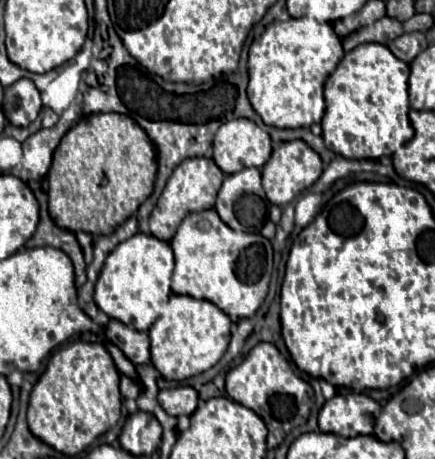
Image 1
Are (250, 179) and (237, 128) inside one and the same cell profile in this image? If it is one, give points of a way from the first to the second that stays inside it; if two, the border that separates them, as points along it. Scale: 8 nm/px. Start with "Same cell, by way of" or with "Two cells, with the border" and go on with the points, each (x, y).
Two cells, with the border (225, 174), (231, 175), (248, 167), (257, 167), (259, 170), (261, 170)

